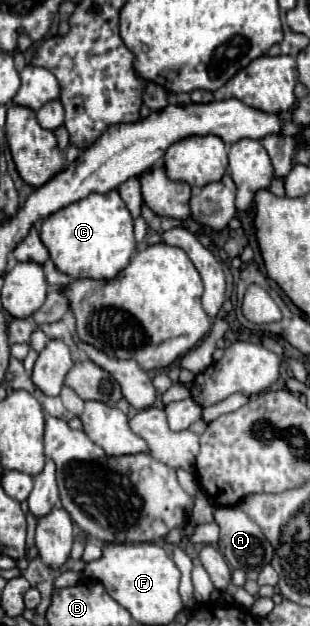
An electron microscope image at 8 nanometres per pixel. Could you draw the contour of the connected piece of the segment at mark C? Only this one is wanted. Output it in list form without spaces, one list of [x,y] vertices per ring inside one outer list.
[[[112,189],[110,193],[102,193],[102,195],[100,193],[90,193],[86,199],[70,203],[66,207],[62,207],[60,211],[52,213],[50,217],[46,217],[42,221],[40,239],[46,245],[46,249],[50,251],[50,259],[54,261],[54,265],[72,279],[84,279],[84,277],[112,279],[130,263],[130,257],[136,251],[134,219],[132,219],[126,203],[122,201],[122,197],[118,195],[116,189]]]

